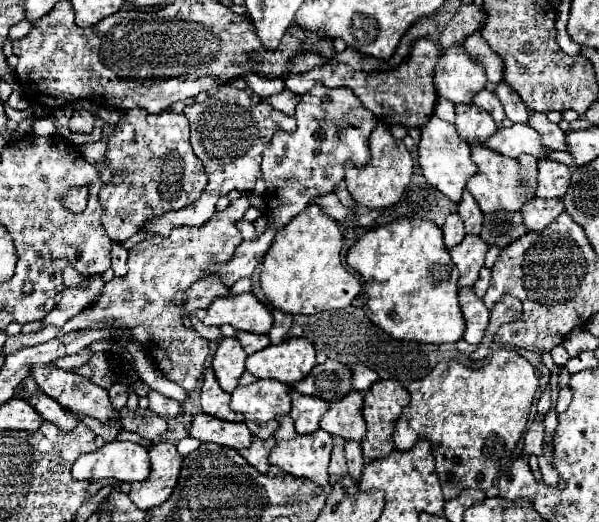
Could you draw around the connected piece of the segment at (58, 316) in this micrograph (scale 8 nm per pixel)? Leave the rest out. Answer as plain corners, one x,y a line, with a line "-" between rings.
91,274
85,278
83,286
77,288
65,288
55,302
55,308
45,316
45,324
53,324
57,328
61,328
69,318
77,316
79,312
83,312
91,302
95,302
95,298
103,292
105,282
101,274

